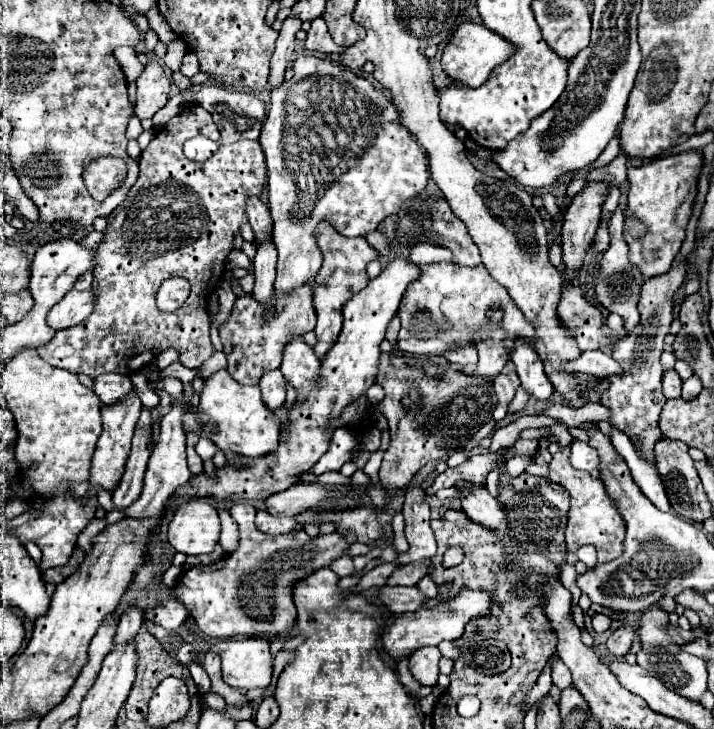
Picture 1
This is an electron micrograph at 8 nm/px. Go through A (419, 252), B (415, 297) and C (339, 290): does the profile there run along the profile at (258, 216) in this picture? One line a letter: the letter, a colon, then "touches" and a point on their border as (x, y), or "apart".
A: apart
B: apart
C: apart

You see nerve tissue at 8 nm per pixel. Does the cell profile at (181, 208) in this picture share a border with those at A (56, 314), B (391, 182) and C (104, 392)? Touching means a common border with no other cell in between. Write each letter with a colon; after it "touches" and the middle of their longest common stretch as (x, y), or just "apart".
A: touches (86, 317)
B: touches (265, 161)
C: touches (110, 372)

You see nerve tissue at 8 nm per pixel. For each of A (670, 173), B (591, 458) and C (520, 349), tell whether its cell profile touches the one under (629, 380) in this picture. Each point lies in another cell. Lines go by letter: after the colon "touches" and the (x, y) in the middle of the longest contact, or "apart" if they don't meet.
A: touches (663, 273)
B: apart
C: apart

